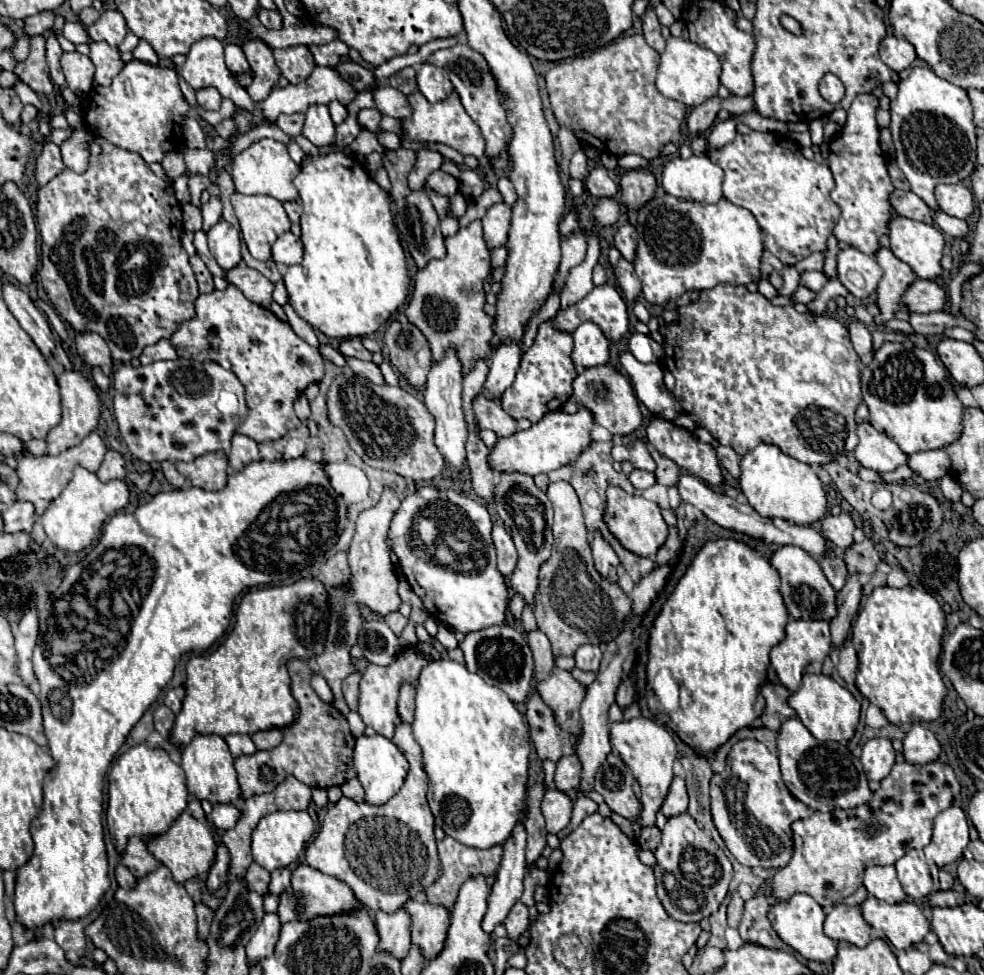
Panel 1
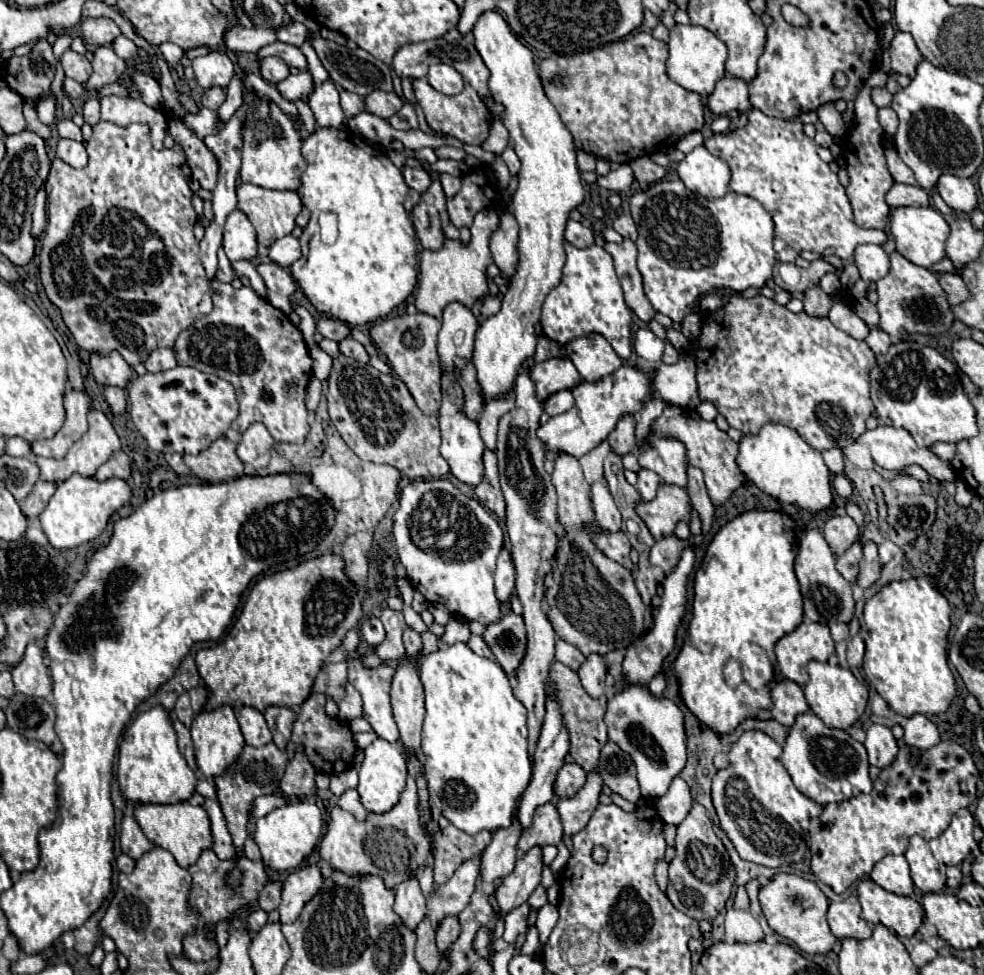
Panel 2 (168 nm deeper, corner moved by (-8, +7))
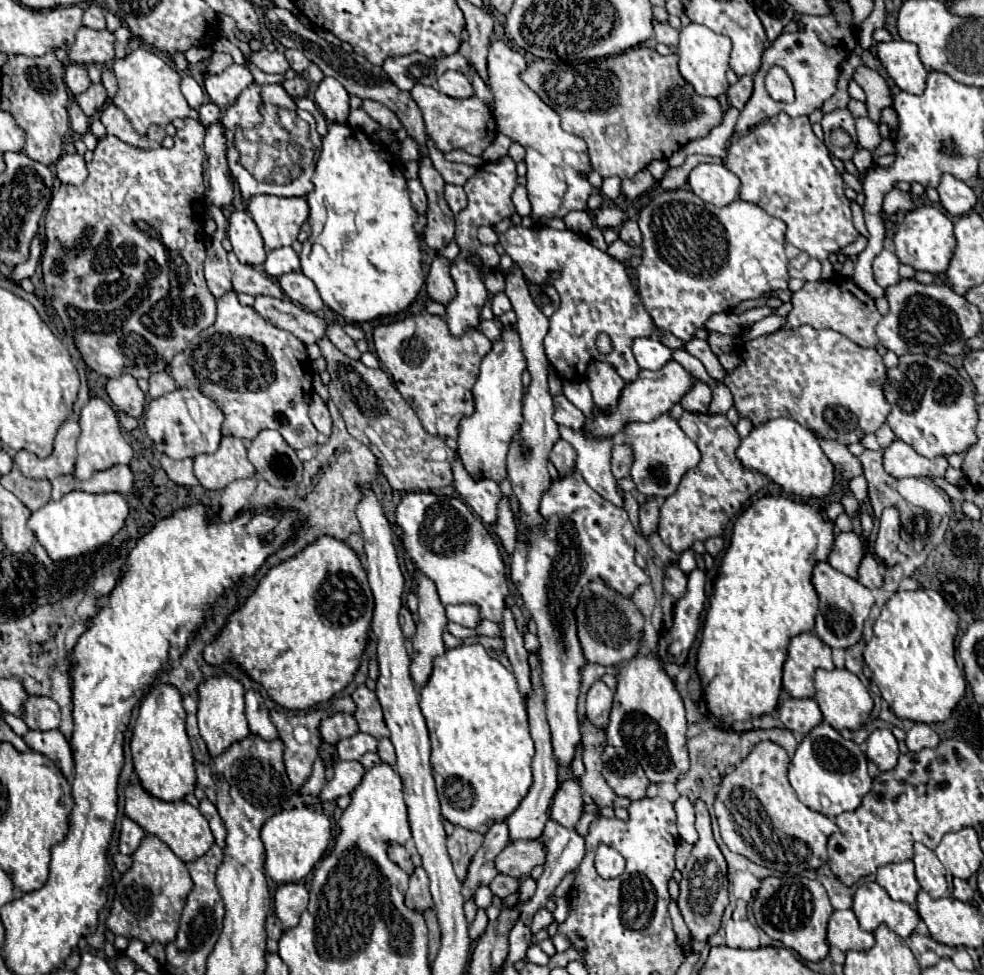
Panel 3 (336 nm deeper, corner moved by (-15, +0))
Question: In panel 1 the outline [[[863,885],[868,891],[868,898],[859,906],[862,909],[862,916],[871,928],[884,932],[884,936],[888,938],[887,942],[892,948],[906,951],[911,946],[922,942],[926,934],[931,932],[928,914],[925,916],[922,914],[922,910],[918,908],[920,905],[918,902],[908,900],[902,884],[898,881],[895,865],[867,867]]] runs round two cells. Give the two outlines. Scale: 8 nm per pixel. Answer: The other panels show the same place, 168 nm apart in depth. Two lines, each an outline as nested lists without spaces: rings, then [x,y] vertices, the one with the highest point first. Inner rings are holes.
[[[895,865],[869,866],[865,870],[863,885],[868,895],[883,900],[887,904],[896,904],[908,900],[902,884],[898,881]]]
[[[874,896],[867,897],[859,906],[862,916],[871,928],[884,932],[892,948],[906,951],[931,932],[929,916],[922,914],[918,902],[887,904]]]

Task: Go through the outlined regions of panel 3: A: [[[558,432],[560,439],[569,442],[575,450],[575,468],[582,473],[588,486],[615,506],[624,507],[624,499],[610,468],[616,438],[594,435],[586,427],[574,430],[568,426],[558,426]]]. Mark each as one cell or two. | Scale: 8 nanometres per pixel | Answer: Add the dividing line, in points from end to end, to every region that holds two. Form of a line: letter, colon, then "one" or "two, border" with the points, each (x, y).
A: one

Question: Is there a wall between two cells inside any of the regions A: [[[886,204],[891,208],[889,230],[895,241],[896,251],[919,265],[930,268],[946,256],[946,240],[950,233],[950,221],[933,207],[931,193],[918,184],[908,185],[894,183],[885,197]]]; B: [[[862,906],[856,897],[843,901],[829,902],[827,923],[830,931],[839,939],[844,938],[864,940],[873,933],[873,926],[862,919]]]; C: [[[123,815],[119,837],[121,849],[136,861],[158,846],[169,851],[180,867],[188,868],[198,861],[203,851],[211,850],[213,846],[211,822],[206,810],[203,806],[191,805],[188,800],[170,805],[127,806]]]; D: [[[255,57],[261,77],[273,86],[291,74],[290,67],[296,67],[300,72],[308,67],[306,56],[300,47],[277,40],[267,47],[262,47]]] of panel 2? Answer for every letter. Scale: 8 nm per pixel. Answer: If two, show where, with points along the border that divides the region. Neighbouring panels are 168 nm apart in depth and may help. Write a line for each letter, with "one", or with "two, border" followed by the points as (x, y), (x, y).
A: two, border (931, 206), (898, 206), (891, 209)
B: one
C: two, border (132, 806), (133, 816), (139, 828), (154, 845)
D: two, border (257, 59), (263, 56), (279, 56), (289, 68)

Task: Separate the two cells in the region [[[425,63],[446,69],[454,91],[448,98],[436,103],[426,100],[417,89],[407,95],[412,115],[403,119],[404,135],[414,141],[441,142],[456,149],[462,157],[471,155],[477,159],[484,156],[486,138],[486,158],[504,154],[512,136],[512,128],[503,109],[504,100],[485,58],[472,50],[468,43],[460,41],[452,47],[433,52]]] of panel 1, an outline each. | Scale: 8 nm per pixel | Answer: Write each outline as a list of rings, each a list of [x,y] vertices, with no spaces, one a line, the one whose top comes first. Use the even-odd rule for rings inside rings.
[[[460,41],[452,47],[433,52],[425,63],[439,66],[448,72],[450,81],[454,85],[454,91],[460,96],[467,114],[473,122],[476,122],[482,135],[486,138],[486,158],[504,154],[512,136],[512,128],[509,126],[506,111],[503,109],[504,100],[498,92],[498,86],[490,74],[485,58],[472,50],[468,43]]]
[[[419,91],[407,95],[408,104],[412,108],[412,115],[403,119],[404,135],[420,142],[442,143],[456,149],[462,157],[475,156],[477,159],[484,156],[485,139],[476,122],[467,114],[460,96],[456,91],[440,102],[432,103],[426,100]]]

